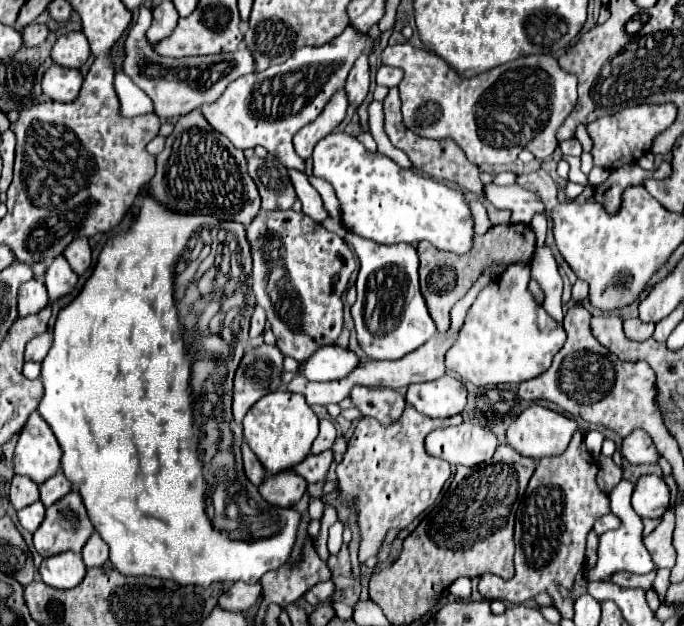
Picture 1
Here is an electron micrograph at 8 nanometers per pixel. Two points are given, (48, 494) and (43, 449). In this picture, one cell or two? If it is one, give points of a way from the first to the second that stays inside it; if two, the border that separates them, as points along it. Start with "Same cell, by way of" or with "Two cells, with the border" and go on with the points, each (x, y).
Two cells, with the border (39, 486), (42, 485), (45, 481), (47, 481), (49, 477), (55, 475), (55, 473), (57, 473), (57, 471), (60, 468), (62, 468)

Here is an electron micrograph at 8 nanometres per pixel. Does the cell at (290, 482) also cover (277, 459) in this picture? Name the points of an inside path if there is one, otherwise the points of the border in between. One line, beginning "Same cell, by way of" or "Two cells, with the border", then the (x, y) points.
Two cells, with the border (267, 475), (276, 475), (278, 472), (294, 468)

